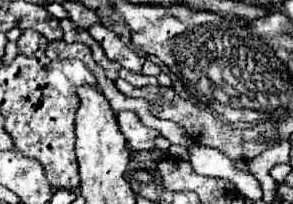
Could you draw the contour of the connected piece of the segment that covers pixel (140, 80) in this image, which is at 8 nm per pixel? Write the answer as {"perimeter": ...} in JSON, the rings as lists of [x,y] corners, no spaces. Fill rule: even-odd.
{"perimeter":[[[120,70],[120,76],[122,78],[126,78],[132,86],[148,86],[148,84],[158,84],[158,80],[154,78],[154,76],[144,76],[144,74],[132,74],[132,72],[128,72],[128,70]]]}

